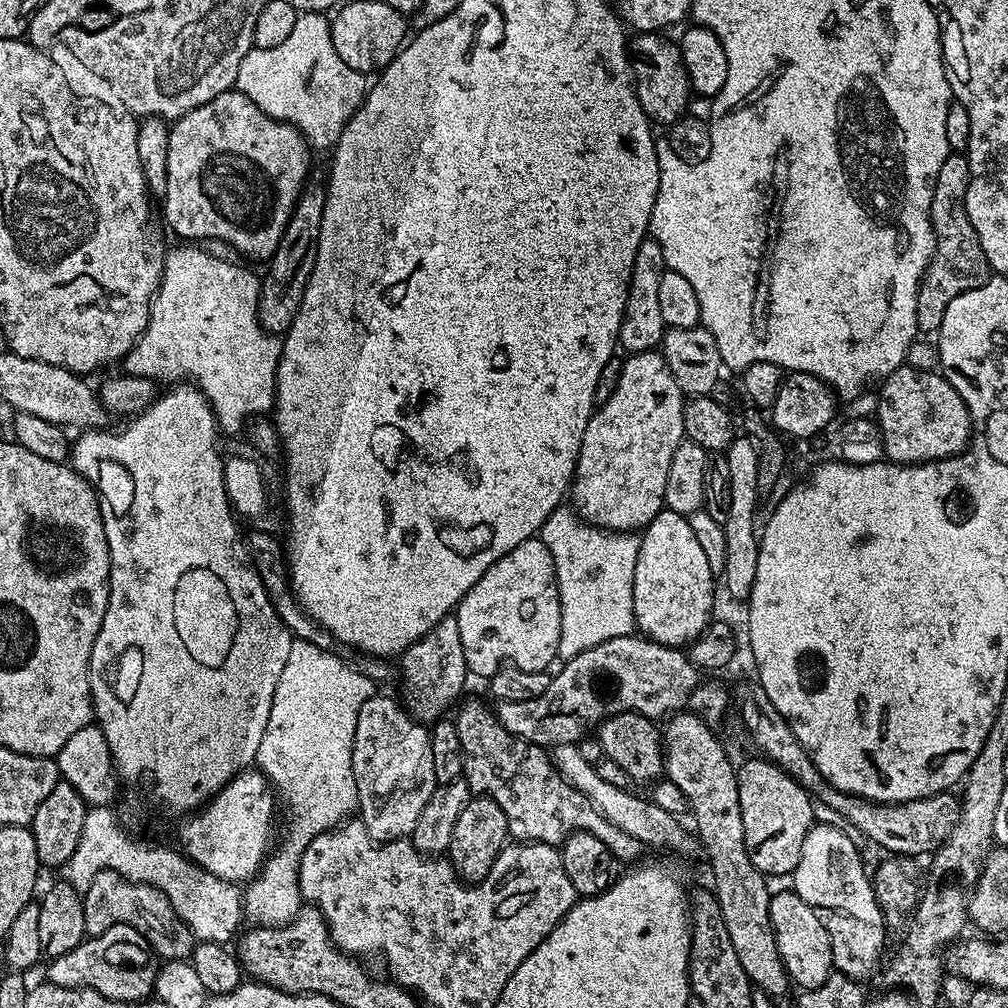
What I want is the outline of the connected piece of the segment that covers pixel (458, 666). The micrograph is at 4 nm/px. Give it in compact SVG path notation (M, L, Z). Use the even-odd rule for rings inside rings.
M455 615L442 618L438 626L434 626L421 640L411 644L402 654L400 662L398 672L399 675L400 672L404 675L402 703L408 713L421 722L441 719L447 713L444 711L461 699L460 691L463 690L464 683L470 680L466 654L462 650L462 634L458 630Z

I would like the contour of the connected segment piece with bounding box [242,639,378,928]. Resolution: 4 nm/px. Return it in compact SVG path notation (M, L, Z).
M293 639L286 666L274 689L274 702L266 722L266 734L262 734L262 742L258 742L255 767L271 784L279 803L288 807L288 829L284 837L279 837L274 851L264 861L264 867L247 881L242 892L244 920L257 928L281 928L297 916L302 907L298 872L306 846L310 846L318 834L331 832L333 828L345 823L358 808L358 786L354 782L352 765L354 730L358 726L358 710L362 710L362 704L371 696L377 695L378 684L359 667L351 668L342 657L334 653L314 646L314 642Z

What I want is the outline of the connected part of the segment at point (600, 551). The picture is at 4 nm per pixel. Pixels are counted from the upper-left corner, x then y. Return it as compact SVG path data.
M571 507L556 508L540 527L538 538L550 550L556 567L556 585L560 595L560 641L558 656L561 661L572 660L582 650L590 650L610 638L633 635L634 618L634 566L638 562L640 536L631 532L609 532L581 520Z

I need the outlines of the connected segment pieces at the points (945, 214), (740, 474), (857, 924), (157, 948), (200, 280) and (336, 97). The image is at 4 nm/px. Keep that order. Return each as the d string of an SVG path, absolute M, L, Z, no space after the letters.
M950 154L946 162L942 162L942 170L938 170L938 178L934 182L934 198L930 202L936 252L924 270L924 277L920 279L916 327L921 333L939 333L942 318L946 318L946 306L950 306L950 302L954 302L958 294L966 294L966 290L974 290L990 279L988 259L982 250L982 242L978 242L978 234L974 234L974 226L970 226L970 214L966 214L966 190L969 182L967 155Z
M737 435L726 449L726 466L730 466L730 518L724 523L726 534L726 566L722 577L723 583L728 583L728 592L734 599L743 601L752 593L754 586L754 570L758 566L758 550L760 537L758 535L758 520L756 524L756 499L761 499L758 490L758 450L755 439Z
M813 823L806 834L806 842L802 842L802 858L798 858L798 866L790 877L790 888L802 898L810 907L820 913L826 930L830 934L832 947L832 966L839 975L849 976L851 980L867 981L867 976L879 969L880 955L884 952L884 911L880 908L880 901L876 898L876 891L872 888L870 872L864 869L864 860L856 849L856 844L840 828L832 824Z
M106 870L102 874L98 874L98 878L94 878L94 882L90 882L90 886L82 895L88 936L106 934L106 930L110 930L110 926L125 924L138 930L138 934L145 936L153 952L164 960L188 960L198 943L196 937L186 926L186 922L182 922L182 918L178 918L174 906L166 898L166 894L162 894L162 890L158 890L154 886L130 882L126 878L122 878L122 874L118 874L114 870Z
M182 245L182 248L169 247L164 253L164 273L160 279L160 285L156 291L156 297L152 299L152 309L150 318L139 342L125 354L122 361L123 371L129 376L145 376L157 382L172 380L168 382L187 382L198 389L203 396L208 399L208 404L212 408L212 413L216 416L216 422L221 433L239 432L243 433L245 427L253 417L263 417L273 411L276 402L276 375L278 374L278 362L280 361L280 349L282 340L279 335L267 332L260 325L258 318L258 302L260 301L261 277L255 276L248 268L242 268L237 262L214 258L203 247Z
M301 12L294 31L281 44L270 46L270 50L249 50L242 66L238 66L234 88L270 118L293 124L313 149L332 150L352 115L360 109L366 95L364 80L365 73L350 70L338 58L329 17L323 12Z

